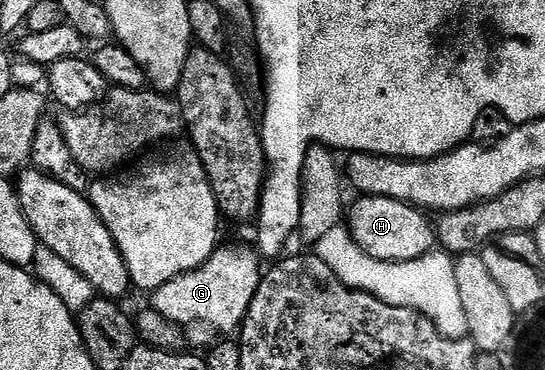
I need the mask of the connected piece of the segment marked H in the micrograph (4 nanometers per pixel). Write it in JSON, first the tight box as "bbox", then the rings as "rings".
{"bbox":[346,195,437,263],"rings":[[[360,195],[355,199],[357,201],[349,209],[347,206],[346,224],[354,243],[358,243],[358,247],[362,247],[370,259],[406,263],[410,259],[422,259],[422,255],[437,248],[436,231],[425,210],[398,199],[386,199],[382,195]]]}

